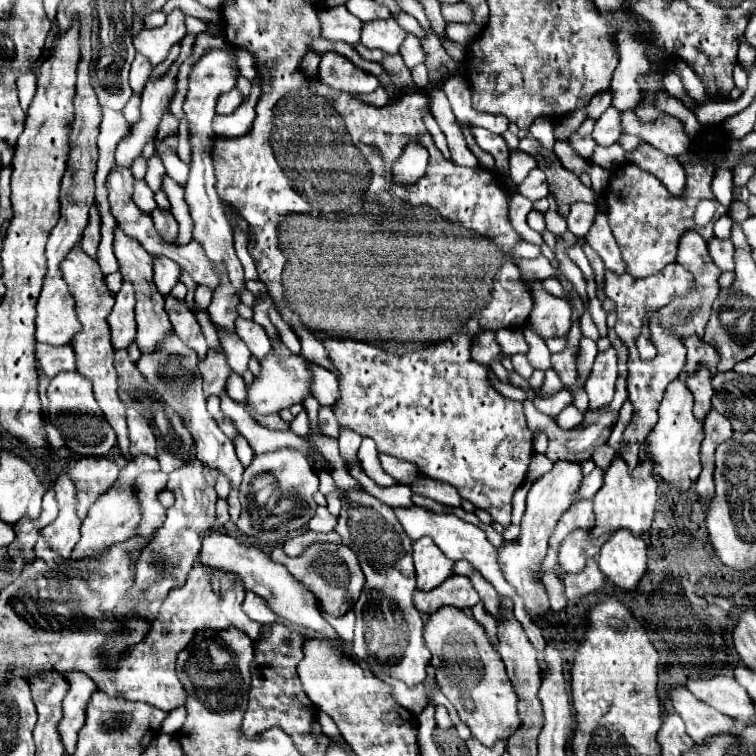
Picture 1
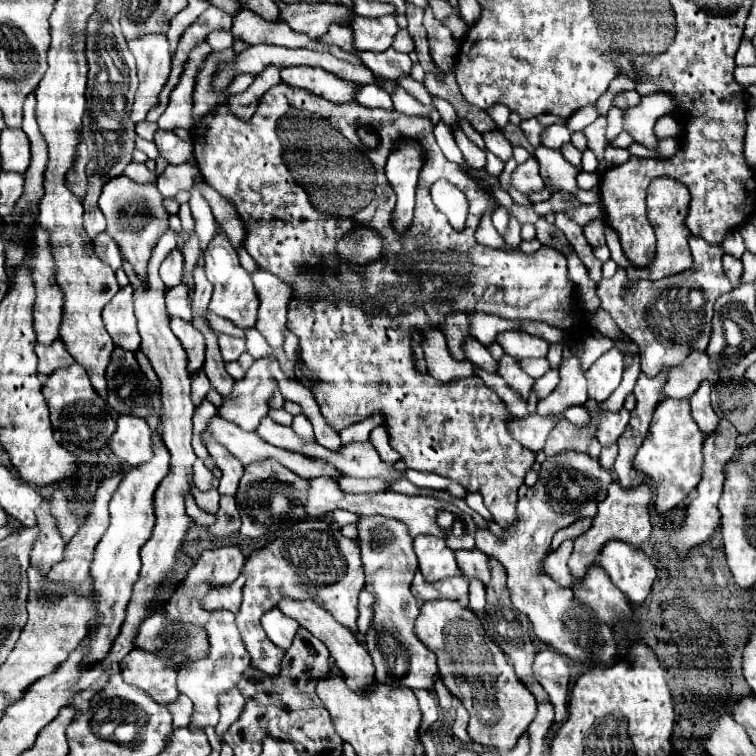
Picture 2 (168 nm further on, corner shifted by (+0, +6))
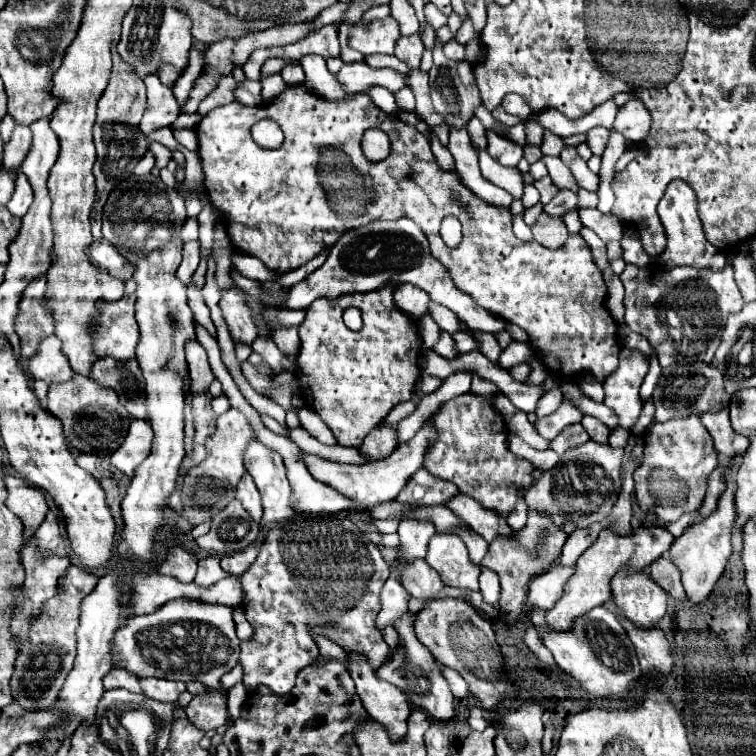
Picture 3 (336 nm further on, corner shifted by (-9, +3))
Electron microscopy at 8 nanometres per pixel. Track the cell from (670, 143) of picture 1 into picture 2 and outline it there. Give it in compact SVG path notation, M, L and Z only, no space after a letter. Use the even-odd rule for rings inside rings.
M614 106L608 110L608 132L606 132L608 140L616 138L624 130L624 114L626 114L626 108L620 108L620 106Z

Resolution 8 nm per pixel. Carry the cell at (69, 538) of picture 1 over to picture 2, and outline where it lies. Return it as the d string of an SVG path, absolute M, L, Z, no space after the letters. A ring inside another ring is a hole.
M46 498L38 508L38 526L40 526L40 538L36 540L30 558L32 562L40 564L42 574L46 574L52 568L52 564L64 558L66 552L66 542L58 532L56 518L50 514L50 498Z

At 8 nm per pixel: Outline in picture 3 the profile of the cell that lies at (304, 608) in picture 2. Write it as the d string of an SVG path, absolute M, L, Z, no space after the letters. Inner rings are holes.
M349 653L349 663L351 663L349 673L351 673L351 677L357 685L357 693L363 701L363 707L367 709L369 717L385 727L389 739L403 741L405 735L407 735L407 719L411 715L411 709L409 709L409 703L407 703L407 697L403 695L403 691L399 691L395 685L391 685L387 681L379 681L375 677L375 671L369 667L369 663L365 659L361 659L361 655Z

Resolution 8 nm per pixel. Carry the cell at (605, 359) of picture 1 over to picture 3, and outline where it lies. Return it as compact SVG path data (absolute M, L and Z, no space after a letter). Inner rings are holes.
M623 349L619 355L619 371L609 375L605 389L605 405L619 417L619 427L631 429L637 421L643 399L639 387L649 371L649 359L637 349Z

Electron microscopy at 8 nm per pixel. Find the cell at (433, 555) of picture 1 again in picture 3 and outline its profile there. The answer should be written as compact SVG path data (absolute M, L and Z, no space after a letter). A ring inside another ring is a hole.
M435 533L429 541L425 561L439 573L445 585L479 591L477 577L481 567L469 559L467 547L457 535Z

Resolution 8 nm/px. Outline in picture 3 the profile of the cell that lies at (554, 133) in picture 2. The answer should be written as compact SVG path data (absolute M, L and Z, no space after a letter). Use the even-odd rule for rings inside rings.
M545 131L545 137L543 137L543 145L541 145L541 151L543 155L549 155L549 157L559 157L559 151L565 147L563 139L557 137L555 133L551 131Z

